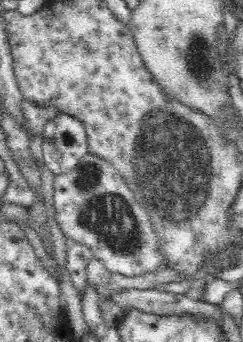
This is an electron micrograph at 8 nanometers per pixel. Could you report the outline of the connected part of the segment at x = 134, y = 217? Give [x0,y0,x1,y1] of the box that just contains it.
[54,154,161,277]

